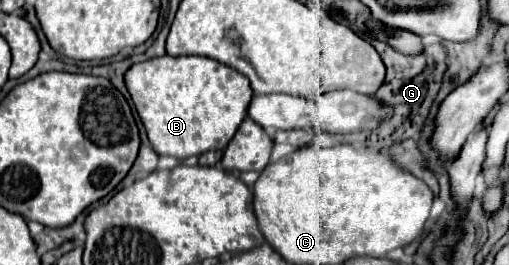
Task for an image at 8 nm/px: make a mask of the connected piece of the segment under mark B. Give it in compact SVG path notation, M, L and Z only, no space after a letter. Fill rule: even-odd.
M165 54L133 64L125 72L125 86L153 150L177 160L193 154L199 156L209 150L225 150L247 116L247 108L253 98L249 80L241 72L205 56Z

